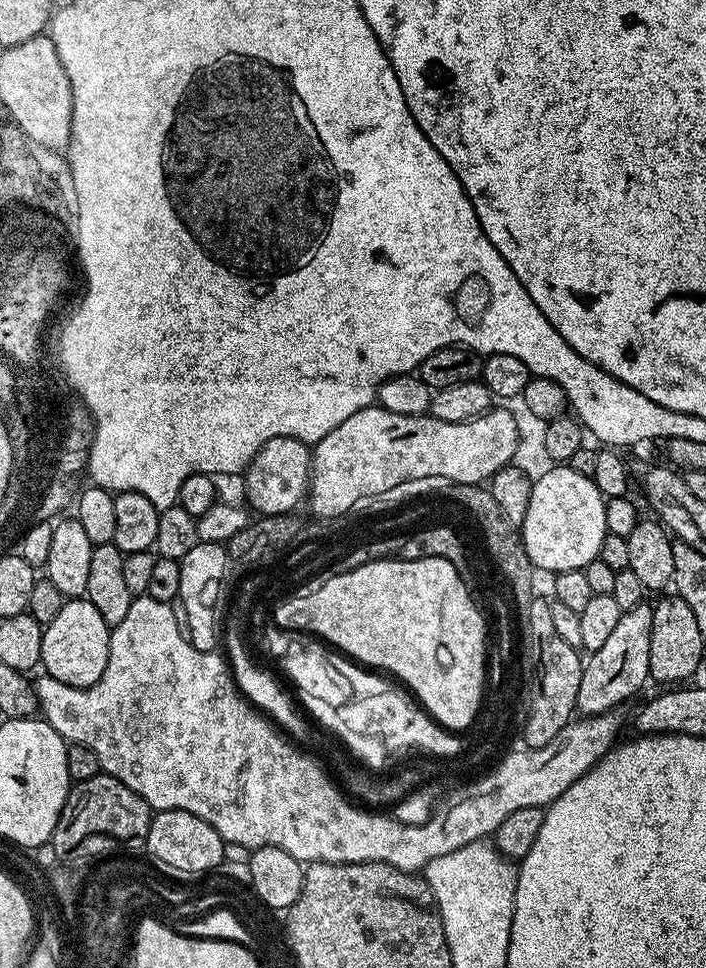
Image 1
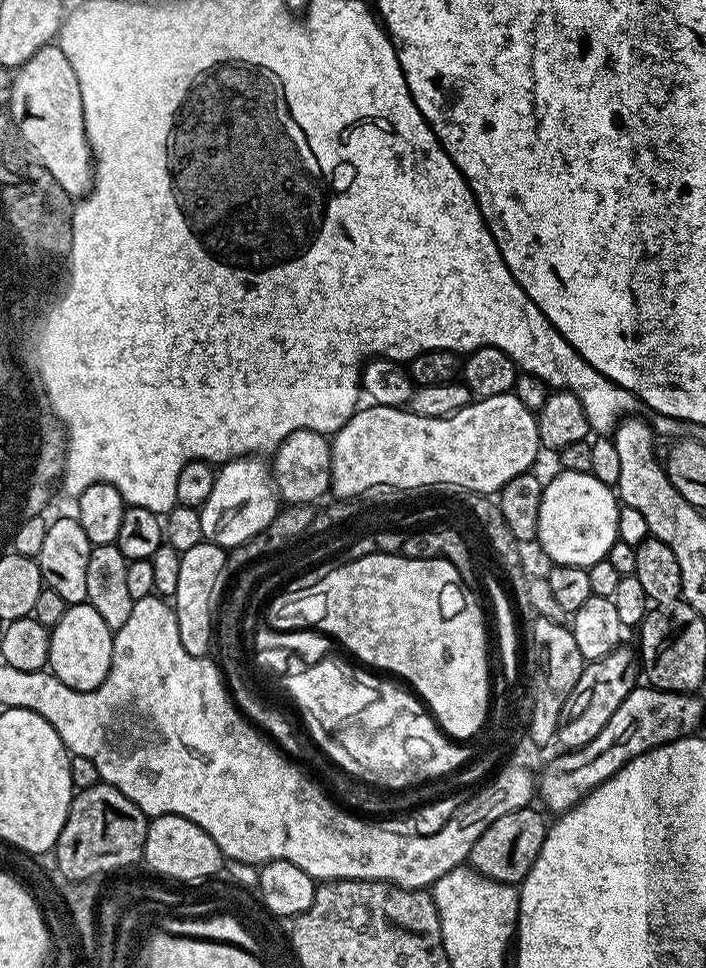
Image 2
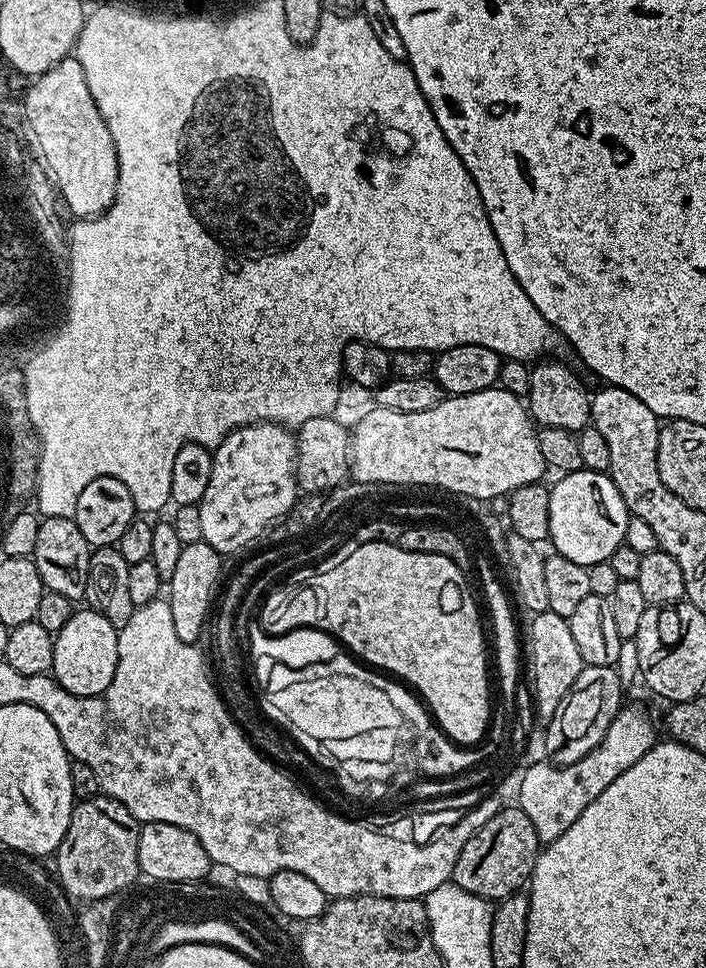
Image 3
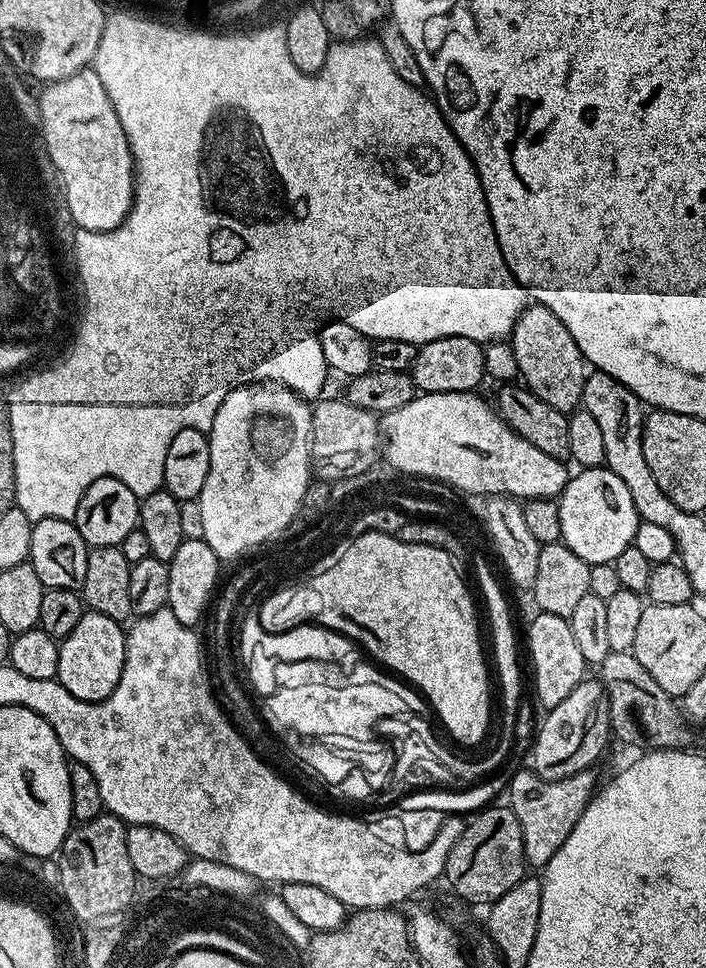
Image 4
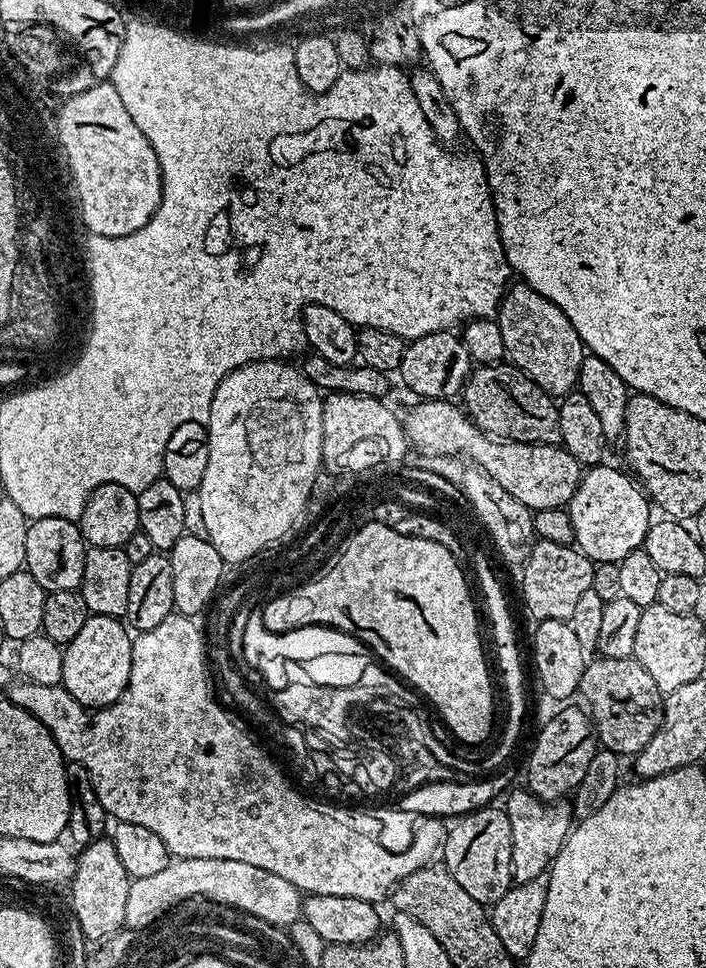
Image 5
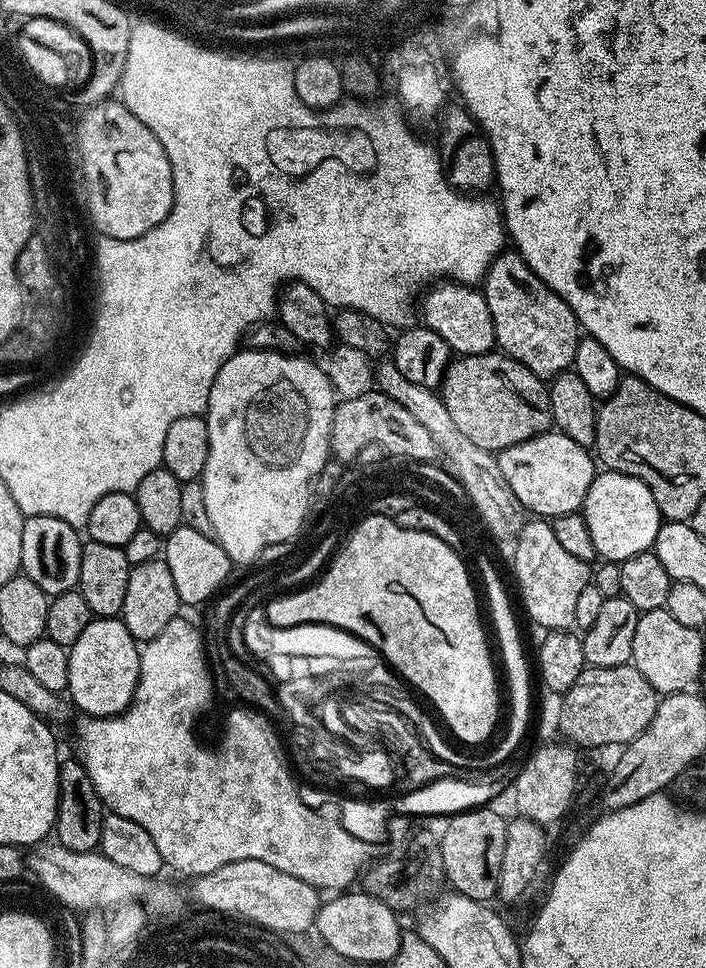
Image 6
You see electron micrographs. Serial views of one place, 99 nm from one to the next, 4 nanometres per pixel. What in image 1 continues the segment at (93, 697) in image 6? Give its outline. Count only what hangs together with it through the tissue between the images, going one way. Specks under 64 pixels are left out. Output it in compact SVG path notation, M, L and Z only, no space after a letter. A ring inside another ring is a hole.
M87 598L65 599L58 618L43 625L43 630L40 662L47 675L75 688L89 688L102 678L102 670L106 670L108 661L110 626Z

